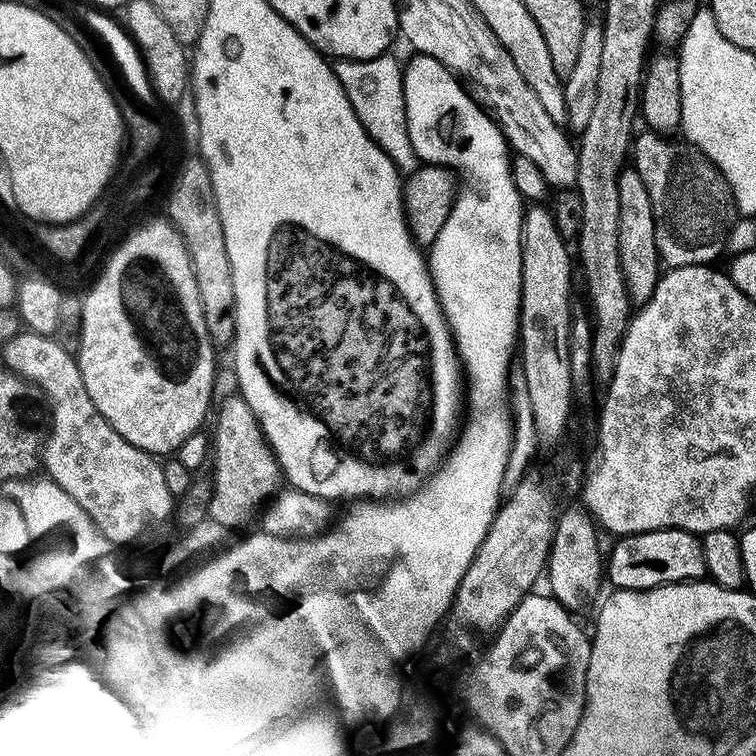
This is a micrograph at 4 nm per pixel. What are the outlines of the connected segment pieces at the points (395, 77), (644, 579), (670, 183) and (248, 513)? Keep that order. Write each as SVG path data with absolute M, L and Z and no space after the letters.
M392 54L366 58L365 60L335 61L336 77L342 82L342 90L346 90L346 98L350 98L350 106L354 106L354 114L358 114L358 122L370 134L385 154L394 162L401 174L407 174L419 168L422 161L416 156L415 148L410 142L407 130L407 108L404 101L404 68L392 57Z
M663 528L621 536L606 556L606 576L616 590L646 590L663 584L696 582L707 575L699 537L681 528Z
M644 130L634 140L634 166L638 174L642 174L642 182L646 182L646 190L650 190L650 202L654 206L654 222L656 223L656 241L661 261L668 268L681 268L687 264L711 265L720 250L724 250L728 242L728 233L738 219L735 200L726 178L718 166L692 143L683 139L669 138L657 132Z
M228 396L218 408L219 404L215 409L216 429L210 432L212 497L208 503L208 515L224 528L237 530L246 527L255 516L257 519L268 501L276 495L282 484L282 469L254 410L250 410L243 396Z

